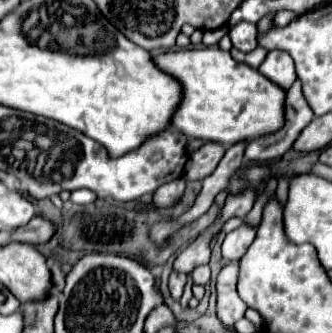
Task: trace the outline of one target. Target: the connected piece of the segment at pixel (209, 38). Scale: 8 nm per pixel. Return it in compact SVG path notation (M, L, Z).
M225 25L225 27L219 27L219 29L215 29L215 31L205 31L205 35L203 35L203 45L205 45L205 47L217 45L219 39L221 39L225 33L227 33L227 25Z

